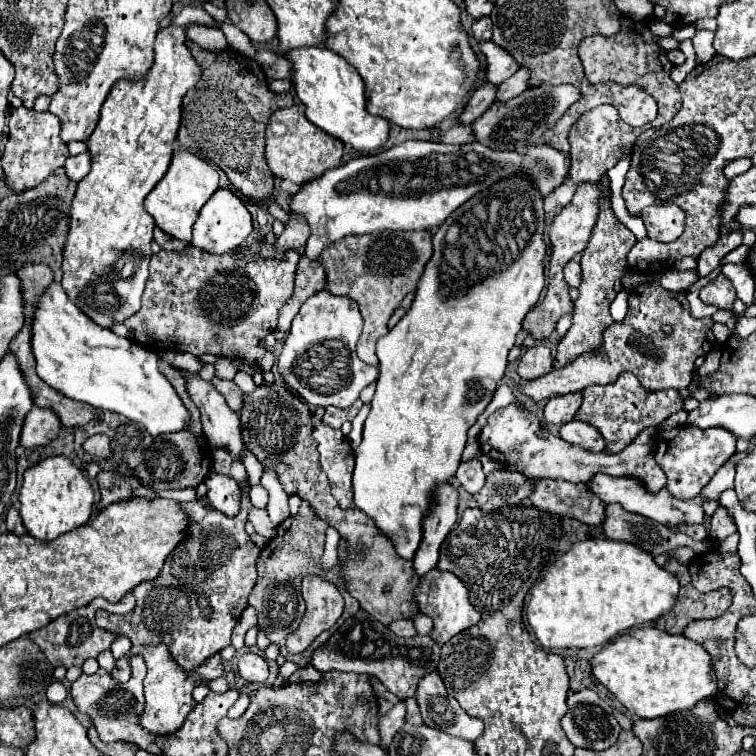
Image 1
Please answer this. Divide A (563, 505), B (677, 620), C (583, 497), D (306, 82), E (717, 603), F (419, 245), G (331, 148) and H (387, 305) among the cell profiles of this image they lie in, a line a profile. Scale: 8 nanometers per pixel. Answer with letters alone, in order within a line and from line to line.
A C
B E
D
F H
G

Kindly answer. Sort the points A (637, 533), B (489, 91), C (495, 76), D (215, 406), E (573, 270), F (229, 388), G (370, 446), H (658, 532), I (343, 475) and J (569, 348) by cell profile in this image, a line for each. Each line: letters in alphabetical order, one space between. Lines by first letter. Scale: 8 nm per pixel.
A H
B
C
D
E
F
G
I
J

